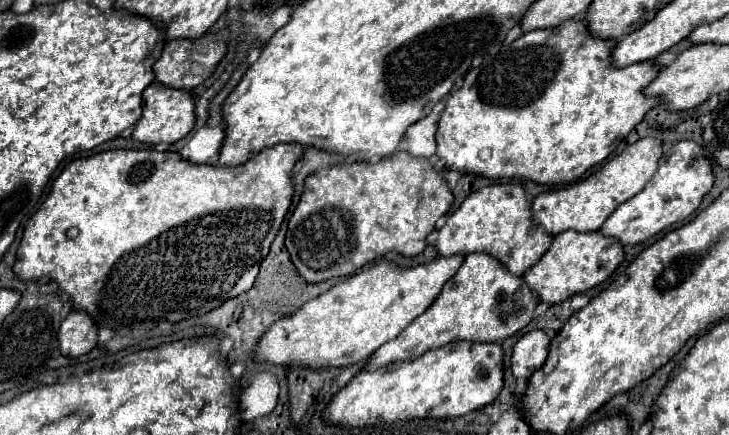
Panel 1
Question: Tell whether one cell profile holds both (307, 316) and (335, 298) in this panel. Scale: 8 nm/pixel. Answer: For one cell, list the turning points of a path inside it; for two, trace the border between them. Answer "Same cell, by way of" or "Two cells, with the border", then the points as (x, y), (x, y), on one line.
Same cell, by way of (324, 312)

